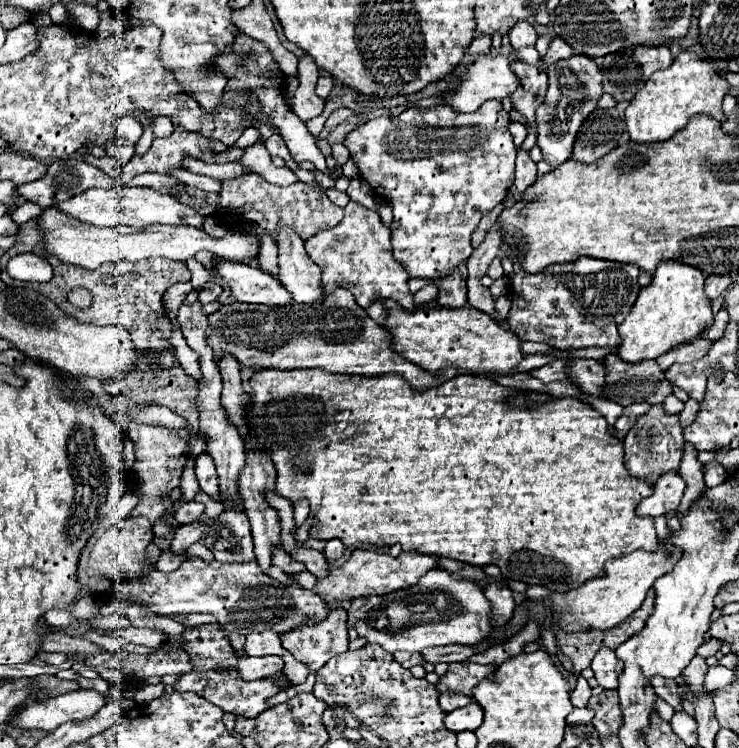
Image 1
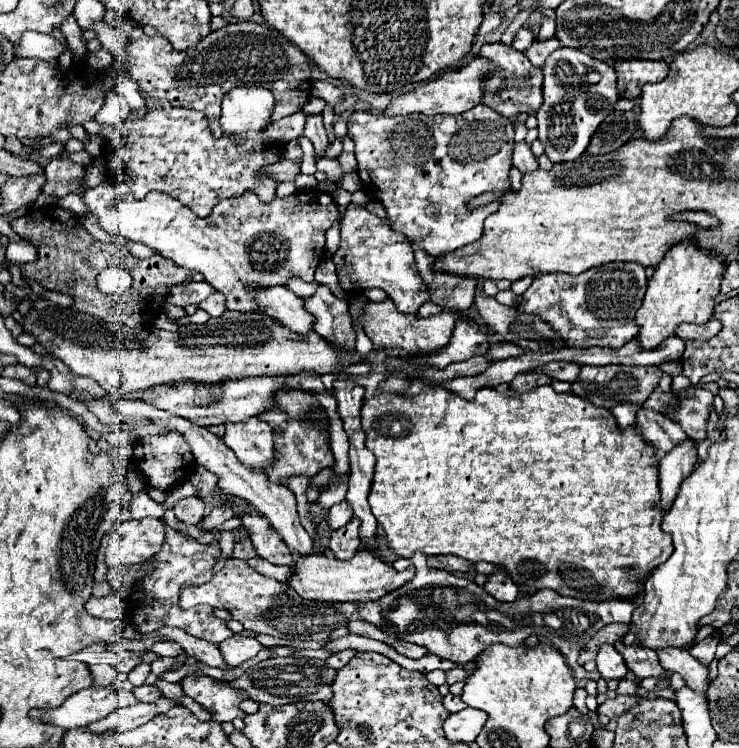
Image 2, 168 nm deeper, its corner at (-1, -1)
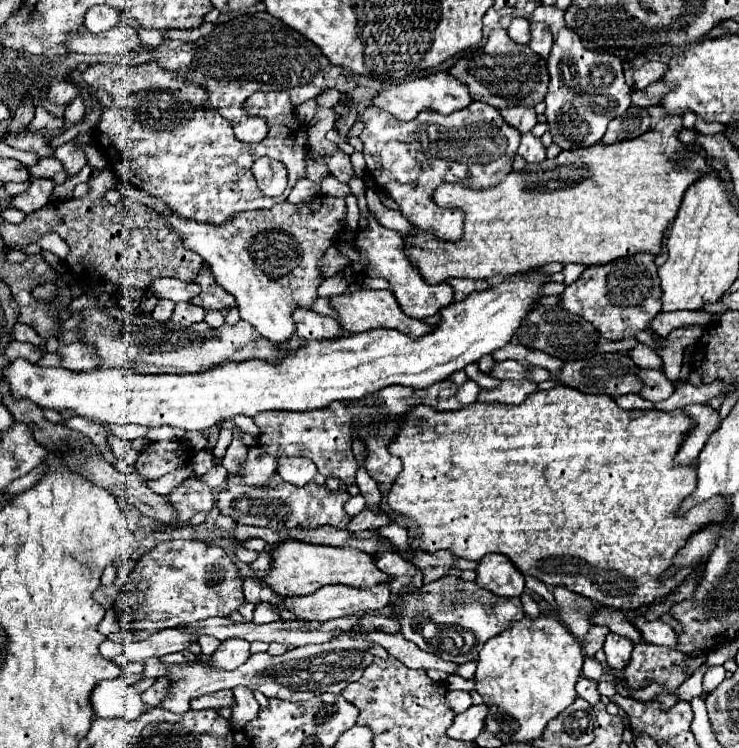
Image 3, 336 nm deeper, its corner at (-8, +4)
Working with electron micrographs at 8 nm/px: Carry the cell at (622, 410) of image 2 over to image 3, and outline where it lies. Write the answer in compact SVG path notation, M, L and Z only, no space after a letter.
M626 394L626 396L618 396L616 398L616 404L622 408L622 410L646 410L646 408L654 408L652 402L640 398L638 394Z

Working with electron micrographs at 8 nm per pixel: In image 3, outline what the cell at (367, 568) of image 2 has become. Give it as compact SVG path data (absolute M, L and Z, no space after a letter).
M284 540L270 546L272 566L264 574L266 584L280 596L308 596L314 594L324 584L346 584L354 588L372 588L374 584L388 582L388 574L380 572L374 564L374 558L358 552L354 548L334 548L308 544L300 540Z

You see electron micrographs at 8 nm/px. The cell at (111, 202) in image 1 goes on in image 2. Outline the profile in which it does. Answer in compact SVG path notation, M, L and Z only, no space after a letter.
M103 181L93 189L83 193L83 201L87 205L89 215L97 217L101 229L113 235L121 235L131 241L141 241L147 247L155 249L163 257L175 261L185 269L199 271L205 281L225 295L227 309L235 311L255 311L257 303L253 301L251 293L245 287L269 287L269 285L285 285L285 281L293 275L301 277L303 281L313 281L313 273L323 257L325 251L325 231L341 217L337 203L329 193L323 191L299 191L287 197L275 197L273 201L261 201L253 191L247 191L239 197L223 199L215 205L211 217L197 217L191 209L181 205L177 199L151 191L145 199L135 199L131 189L119 181Z

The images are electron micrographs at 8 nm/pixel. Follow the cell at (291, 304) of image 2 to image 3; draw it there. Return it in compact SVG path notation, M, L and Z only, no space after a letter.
M298 308L294 312L294 322L298 326L296 334L304 340L336 340L342 336L342 328L334 318L320 316L312 310Z

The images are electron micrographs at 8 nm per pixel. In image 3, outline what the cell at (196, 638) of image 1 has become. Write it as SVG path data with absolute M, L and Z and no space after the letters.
M218 690L218 692L212 692L210 696L198 696L194 700L190 700L190 708L192 710L204 710L204 708L232 708L234 704L234 698L232 698L232 690Z

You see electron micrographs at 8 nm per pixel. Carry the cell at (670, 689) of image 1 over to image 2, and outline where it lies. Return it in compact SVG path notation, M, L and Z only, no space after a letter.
M615 643L615 647L625 657L625 665L635 673L635 677L639 679L655 677L659 681L667 677L667 671L659 665L657 653L653 649L643 649L641 645L625 647L623 643Z

